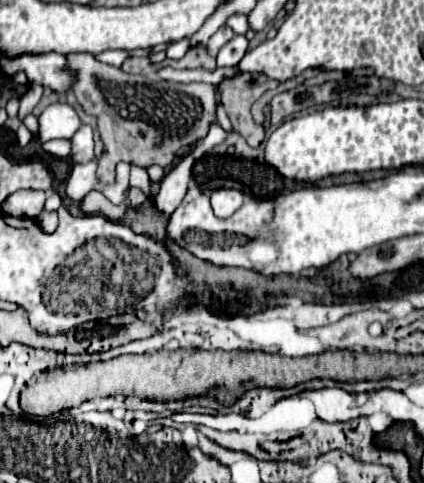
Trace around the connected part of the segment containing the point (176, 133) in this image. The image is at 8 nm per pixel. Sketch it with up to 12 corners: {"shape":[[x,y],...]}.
{"shape":[[69,54],[97,118],[97,178],[173,166],[217,122],[211,84]]}

